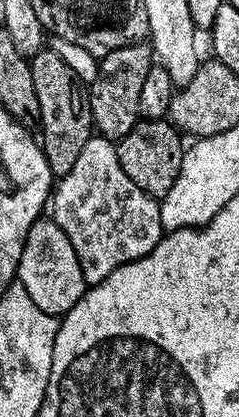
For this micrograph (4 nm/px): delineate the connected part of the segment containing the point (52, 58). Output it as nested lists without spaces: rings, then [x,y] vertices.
[[[49,46],[36,52],[29,60],[29,65],[31,78],[35,78],[35,95],[39,97],[39,143],[45,152],[47,166],[54,177],[60,178],[71,173],[83,146],[90,136],[94,135],[89,93],[75,71]]]

